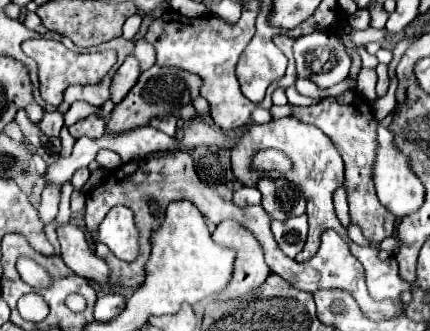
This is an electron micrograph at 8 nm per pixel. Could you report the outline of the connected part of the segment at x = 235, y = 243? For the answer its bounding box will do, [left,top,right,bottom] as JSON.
[212,220,270,302]

